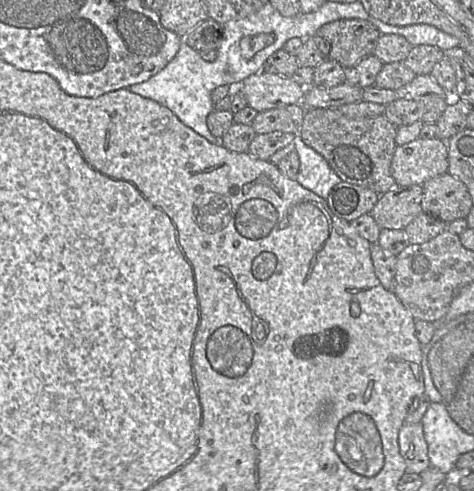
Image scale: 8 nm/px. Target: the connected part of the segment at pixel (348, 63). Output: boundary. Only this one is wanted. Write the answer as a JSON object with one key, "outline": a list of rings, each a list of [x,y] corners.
{"outline":[[[345,19],[323,25],[316,35],[329,42],[328,59],[349,68],[373,55],[381,32],[367,20]]]}

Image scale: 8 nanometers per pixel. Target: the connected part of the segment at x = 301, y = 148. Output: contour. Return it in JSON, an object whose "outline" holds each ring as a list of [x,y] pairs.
{"outline":[[[299,135],[295,136],[293,143],[300,161],[296,181],[321,198],[327,199],[331,189],[342,181],[341,178],[325,158],[306,145]]]}

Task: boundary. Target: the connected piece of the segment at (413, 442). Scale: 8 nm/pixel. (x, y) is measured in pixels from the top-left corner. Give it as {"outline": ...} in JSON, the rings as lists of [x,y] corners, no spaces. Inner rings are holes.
{"outline":[[[421,422],[404,424],[399,431],[400,454],[406,464],[406,472],[420,474],[430,466],[428,446]]]}

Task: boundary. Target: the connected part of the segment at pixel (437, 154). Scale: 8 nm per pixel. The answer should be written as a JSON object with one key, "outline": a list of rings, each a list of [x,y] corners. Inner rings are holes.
{"outline":[[[417,138],[397,145],[391,173],[398,186],[423,185],[429,179],[447,173],[448,146],[438,138]]]}

